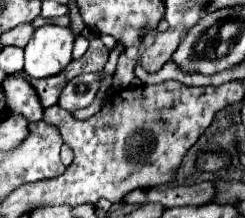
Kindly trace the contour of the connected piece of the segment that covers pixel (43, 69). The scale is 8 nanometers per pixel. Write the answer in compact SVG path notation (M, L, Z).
M44 25L36 29L24 47L24 71L42 79L60 73L72 61L74 35L68 27Z

